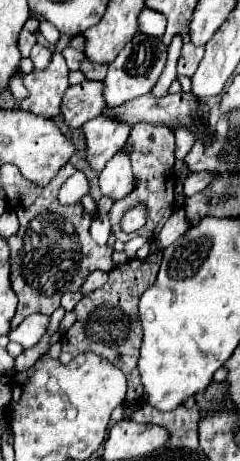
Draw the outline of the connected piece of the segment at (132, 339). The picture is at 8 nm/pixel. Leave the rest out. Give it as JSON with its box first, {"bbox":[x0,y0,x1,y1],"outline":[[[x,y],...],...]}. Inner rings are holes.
{"bbox":[59,250,161,398],"outline":[[[159,250],[151,252],[147,256],[147,260],[133,258],[121,266],[115,266],[109,272],[109,280],[99,290],[83,296],[81,302],[77,302],[77,306],[73,310],[77,314],[77,322],[61,336],[63,350],[61,350],[59,360],[63,364],[69,364],[69,360],[75,358],[77,354],[95,352],[95,354],[111,360],[117,368],[121,368],[125,372],[131,392],[135,392],[135,396],[139,398],[143,392],[143,386],[141,386],[139,372],[137,372],[137,358],[139,358],[143,330],[141,330],[141,322],[139,322],[139,314],[137,314],[137,302],[139,302],[141,294],[155,282],[159,264],[161,264]]]}

